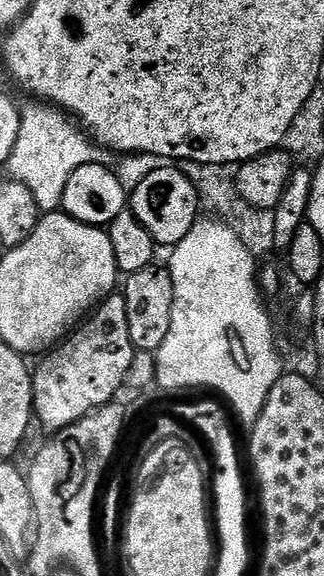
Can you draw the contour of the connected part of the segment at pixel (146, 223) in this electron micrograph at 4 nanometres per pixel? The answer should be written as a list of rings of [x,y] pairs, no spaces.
[[[159,164],[156,170],[151,170],[139,183],[135,190],[129,194],[129,209],[137,220],[141,220],[141,225],[145,227],[145,232],[153,236],[156,247],[174,248],[189,236],[189,232],[200,221],[199,206],[201,199],[197,188],[189,182],[189,178],[178,170],[175,164]]]

